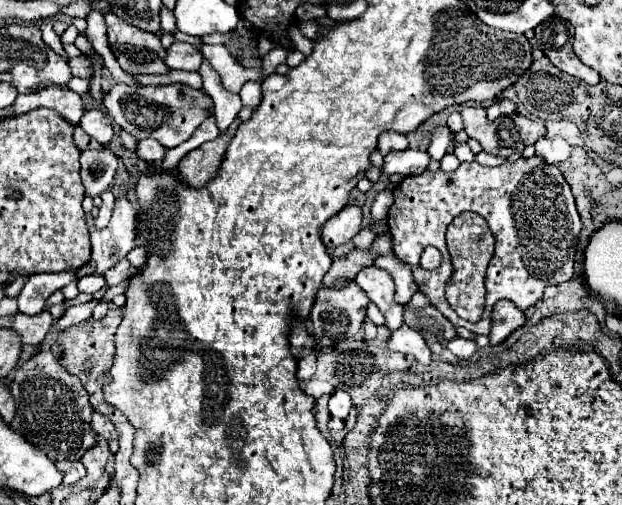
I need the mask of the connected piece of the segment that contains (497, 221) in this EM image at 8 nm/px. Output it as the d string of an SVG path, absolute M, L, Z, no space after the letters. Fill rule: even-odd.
M539 156L519 158L515 162L507 160L495 168L485 168L477 162L463 162L455 172L425 170L419 176L403 178L401 184L393 188L393 194L395 202L387 216L393 252L399 260L411 266L419 292L425 294L453 326L463 326L475 334L489 334L491 310L497 300L509 298L525 312L543 298L543 290L549 284L563 284L573 276L581 218L561 170L557 166L549 166ZM467 210L481 214L495 236L495 254L486 270L485 312L483 320L477 324L461 320L445 300L445 284L451 272L445 232L453 218ZM427 246L435 246L443 256L441 266L435 270L425 270L419 264Z

